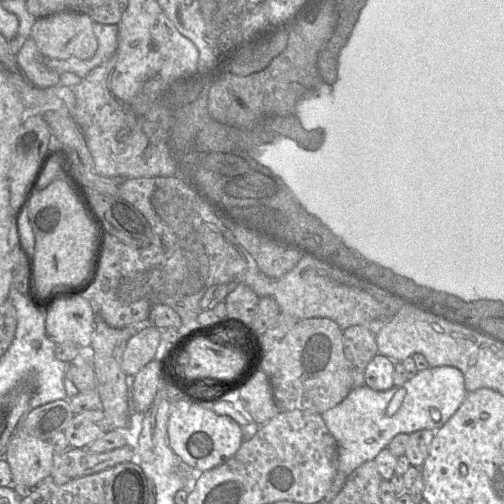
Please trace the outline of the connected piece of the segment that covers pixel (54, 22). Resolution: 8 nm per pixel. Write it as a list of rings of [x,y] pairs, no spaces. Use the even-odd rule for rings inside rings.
[[[62,11],[36,19],[31,38],[36,42],[45,58],[87,60],[94,56],[98,42],[93,30],[94,21],[81,12]]]

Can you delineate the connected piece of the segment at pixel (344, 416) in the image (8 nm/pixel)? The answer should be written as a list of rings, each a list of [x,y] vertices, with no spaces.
[[[450,366],[419,371],[403,386],[394,386],[387,391],[375,391],[366,385],[353,388],[340,404],[321,414],[337,444],[337,473],[331,496],[339,492],[356,468],[374,460],[396,435],[439,430],[457,411],[466,396],[462,372]]]

